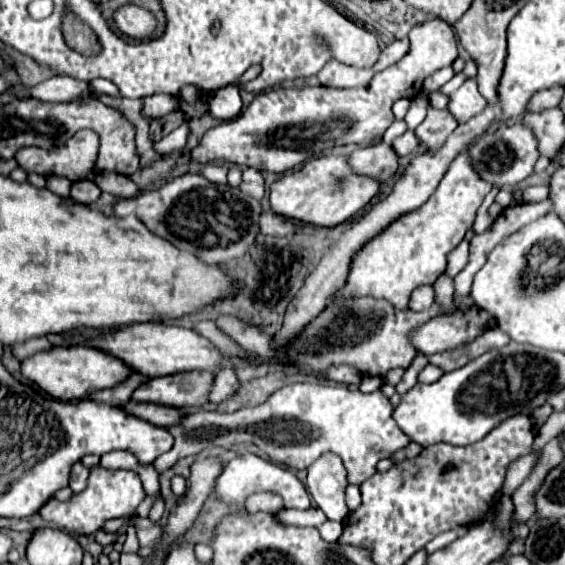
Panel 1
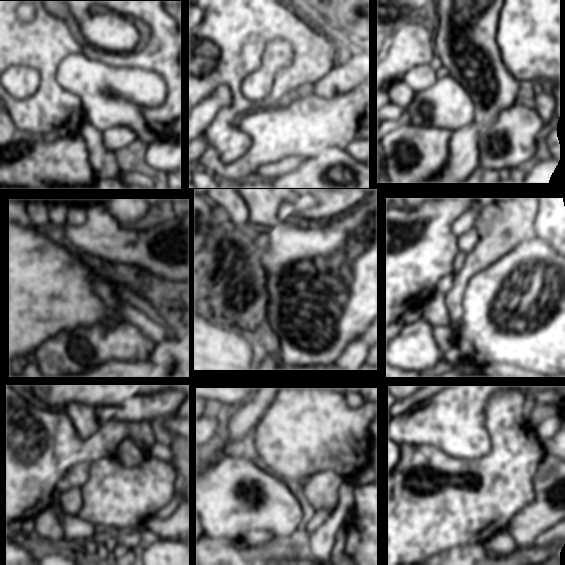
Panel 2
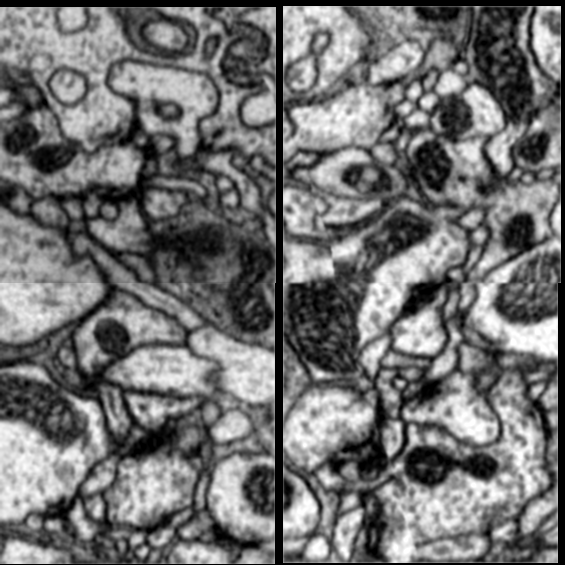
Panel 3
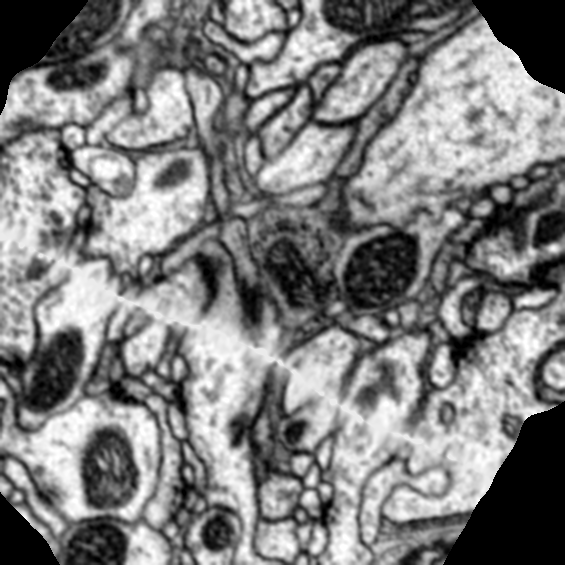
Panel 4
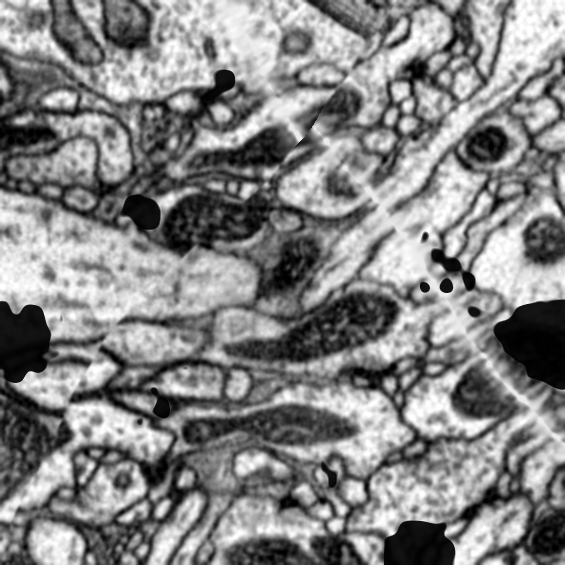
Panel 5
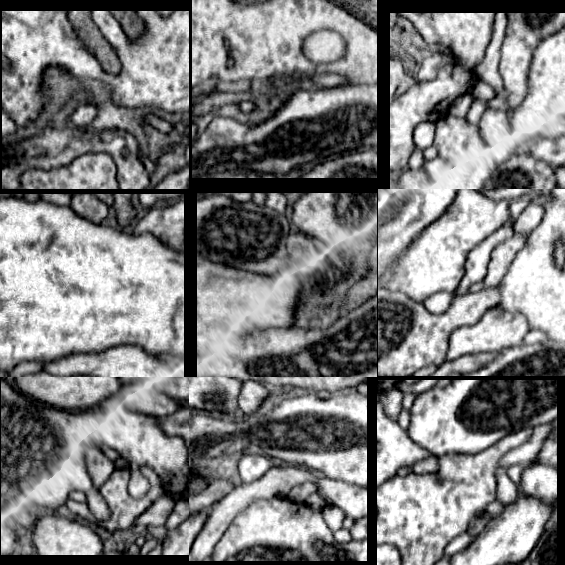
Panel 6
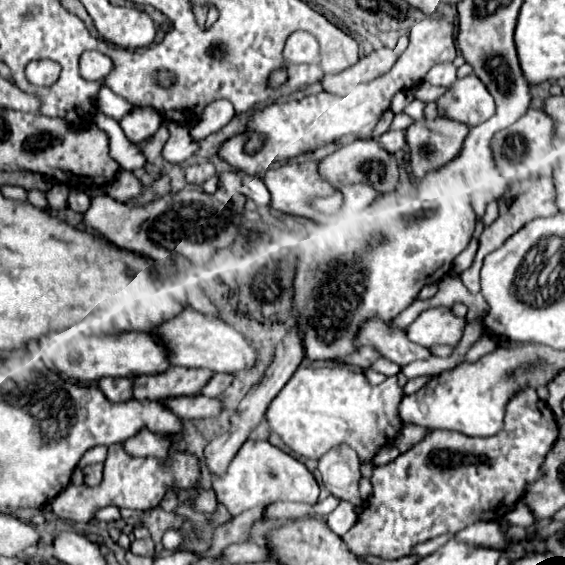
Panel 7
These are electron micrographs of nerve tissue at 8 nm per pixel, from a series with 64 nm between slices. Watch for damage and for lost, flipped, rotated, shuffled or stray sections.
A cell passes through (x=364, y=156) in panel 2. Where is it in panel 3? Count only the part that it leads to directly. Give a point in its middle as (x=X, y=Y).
(x=383, y=153)

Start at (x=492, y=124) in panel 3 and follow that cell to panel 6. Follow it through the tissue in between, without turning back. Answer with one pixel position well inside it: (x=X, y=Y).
(x=495, y=124)

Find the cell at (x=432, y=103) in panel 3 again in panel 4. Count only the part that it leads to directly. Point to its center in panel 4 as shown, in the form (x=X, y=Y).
(x=303, y=534)

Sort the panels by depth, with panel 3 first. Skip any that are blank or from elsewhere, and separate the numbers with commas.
3, 2, 7, 4, 1, 5, 6

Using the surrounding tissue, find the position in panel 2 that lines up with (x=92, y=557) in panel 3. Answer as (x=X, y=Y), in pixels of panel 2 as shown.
(x=71, y=556)

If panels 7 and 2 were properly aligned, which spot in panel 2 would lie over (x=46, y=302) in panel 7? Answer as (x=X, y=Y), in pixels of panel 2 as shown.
(x=41, y=318)

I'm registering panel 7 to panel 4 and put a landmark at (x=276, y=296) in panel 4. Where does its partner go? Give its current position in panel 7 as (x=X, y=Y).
(x=306, y=263)

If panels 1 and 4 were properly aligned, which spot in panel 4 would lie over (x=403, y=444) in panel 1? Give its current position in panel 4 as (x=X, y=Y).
(x=79, y=251)

